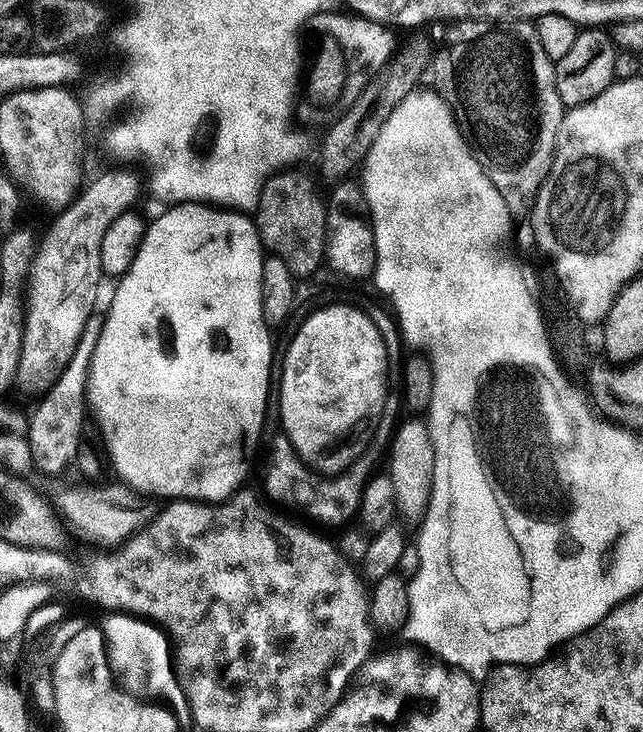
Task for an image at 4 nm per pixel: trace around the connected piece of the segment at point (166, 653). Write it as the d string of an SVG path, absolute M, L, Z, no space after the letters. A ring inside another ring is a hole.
M109 613L100 627L107 642L107 656L113 675L125 691L147 700L157 700L168 705L177 715L189 715L184 689L176 676L172 659L172 647L167 633L151 621L136 617L131 613Z

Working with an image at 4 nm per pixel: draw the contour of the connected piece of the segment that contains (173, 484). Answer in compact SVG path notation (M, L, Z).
M173 204L163 209L165 212L157 218L156 221L149 223L144 230L144 237L138 246L138 254L134 258L134 262L130 266L130 270L126 270L123 276L115 281L116 293L112 296L108 308L104 312L104 325L102 326L102 334L98 338L98 346L94 346L94 358L92 365L88 367L88 391L86 393L86 404L96 415L94 420L98 427L99 439L102 441L103 447L106 449L107 459L112 459L112 468L117 472L119 479L128 487L133 488L145 497L152 496L168 496L169 501L173 500L194 500L197 502L223 502L233 495L241 487L240 484L248 476L248 459L256 452L256 443L260 440L260 431L264 428L264 415L268 412L268 383L274 380L274 364L272 368L272 336L270 333L270 325L264 320L264 311L262 310L262 266L264 265L264 257L266 249L260 242L260 231L256 229L255 223L245 213L213 206L210 204Z

